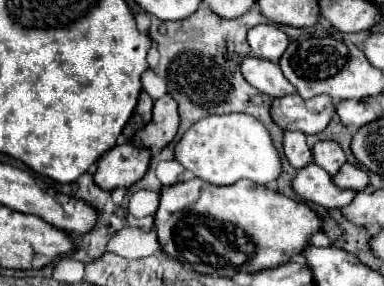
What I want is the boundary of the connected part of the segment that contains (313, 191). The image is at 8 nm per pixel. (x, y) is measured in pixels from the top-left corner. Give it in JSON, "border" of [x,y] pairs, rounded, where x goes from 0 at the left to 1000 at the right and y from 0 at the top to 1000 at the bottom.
{"border":[[[820,566],[773,594],[773,615],[758,636],[758,650],[763,650],[768,678],[784,685],[794,706],[815,706],[815,713],[841,720],[852,734],[857,727],[893,727],[924,685],[924,671],[914,671],[914,664],[878,657],[867,643],[862,615],[841,587],[831,587]]]}

